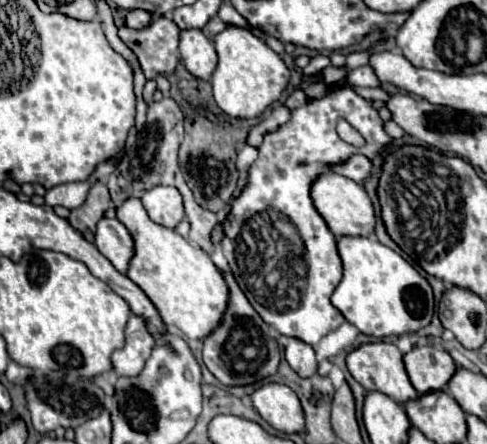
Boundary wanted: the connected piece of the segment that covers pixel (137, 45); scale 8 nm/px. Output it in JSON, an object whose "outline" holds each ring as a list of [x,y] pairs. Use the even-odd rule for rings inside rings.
{"outline":[[[158,16],[142,30],[122,26],[118,36],[136,54],[146,80],[154,80],[158,74],[172,74],[176,70],[180,62],[180,28],[170,18]]]}

